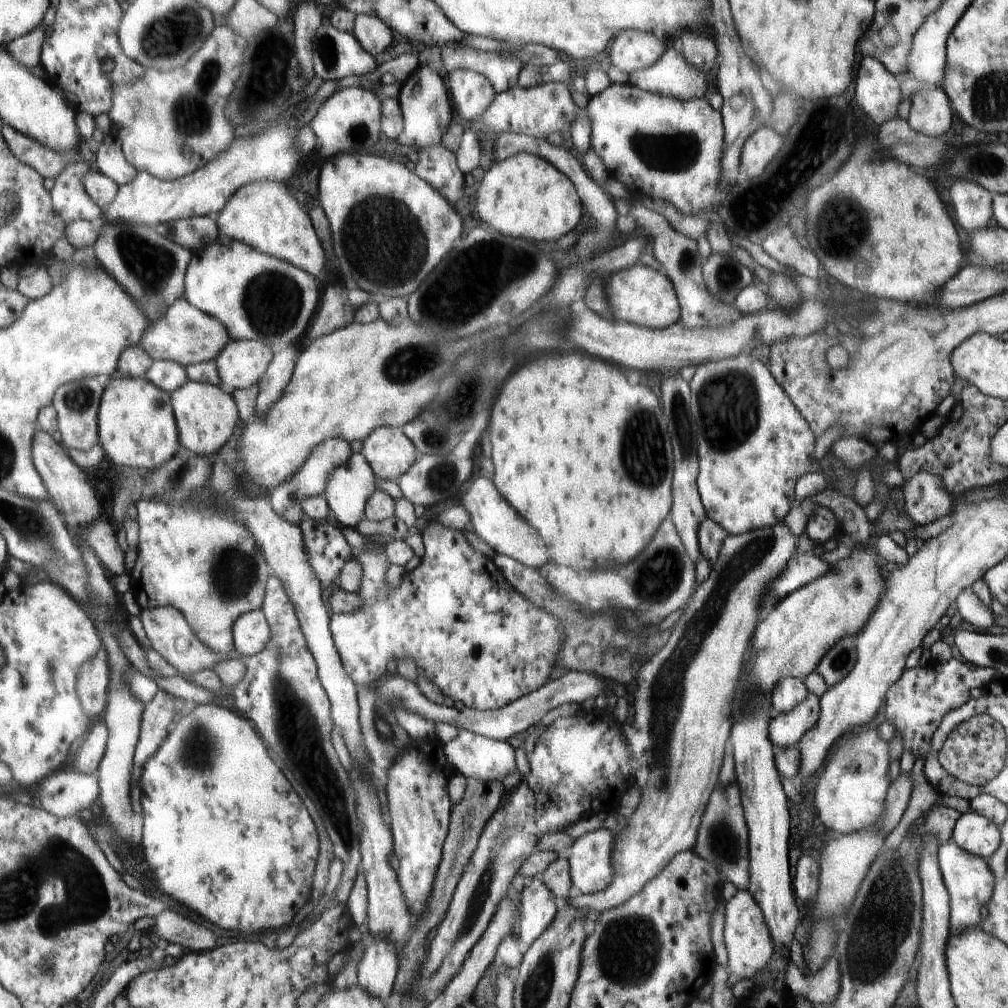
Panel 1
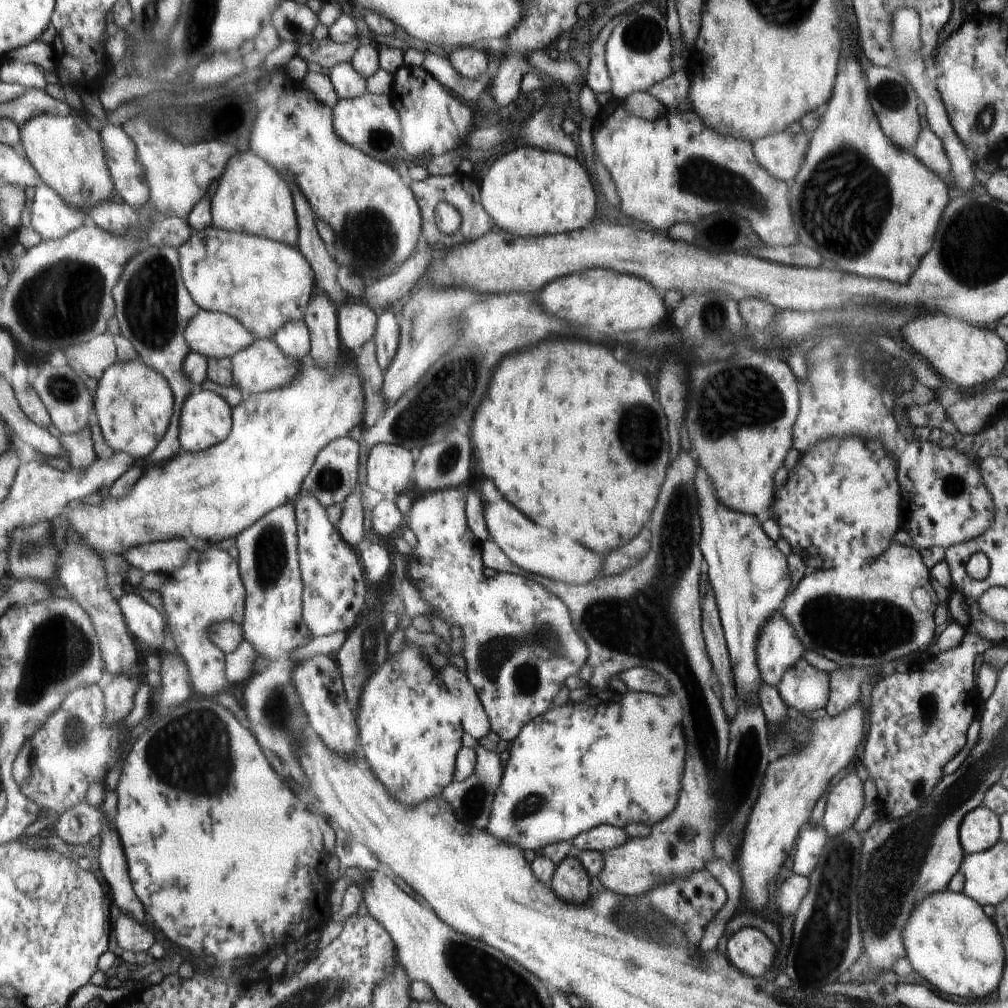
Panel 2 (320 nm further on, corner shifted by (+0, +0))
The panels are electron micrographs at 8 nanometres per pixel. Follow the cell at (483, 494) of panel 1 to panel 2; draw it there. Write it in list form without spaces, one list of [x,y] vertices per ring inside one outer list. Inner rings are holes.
[[[504,498],[494,504],[483,504],[484,518],[489,530],[490,540],[508,556],[511,562],[524,571],[554,581],[567,584],[587,584],[600,576],[603,557],[595,551],[577,544],[567,535],[560,536],[552,529],[534,524],[521,513],[512,508]]]

